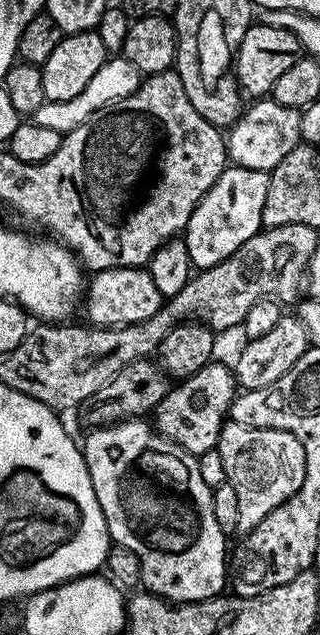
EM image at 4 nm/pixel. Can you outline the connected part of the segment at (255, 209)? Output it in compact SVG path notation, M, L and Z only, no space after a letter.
M230 164L218 177L216 184L208 188L200 204L196 204L184 231L188 256L198 270L207 270L220 264L225 258L232 256L232 252L236 252L240 244L263 229L262 213L264 200L268 196L269 179L270 175L265 170L249 170Z

